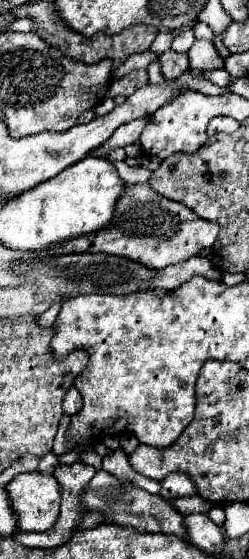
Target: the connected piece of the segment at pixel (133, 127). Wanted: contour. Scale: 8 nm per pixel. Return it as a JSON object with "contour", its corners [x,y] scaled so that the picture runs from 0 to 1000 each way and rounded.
{"contour":[[[558,211],[558,215],[534,215],[534,218],[518,218],[518,222],[478,225],[478,229],[462,233],[462,240],[454,240],[414,261],[398,261],[390,268],[373,268],[365,275],[373,275],[373,279],[414,279],[414,283],[422,283],[430,272],[550,254],[582,222],[590,222],[590,211]]]}

